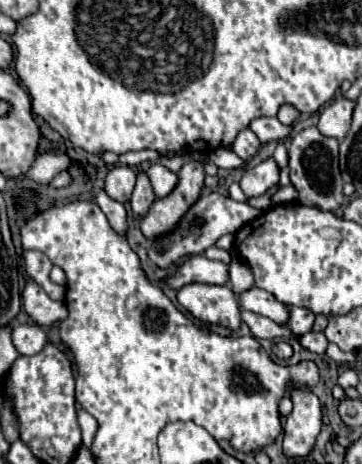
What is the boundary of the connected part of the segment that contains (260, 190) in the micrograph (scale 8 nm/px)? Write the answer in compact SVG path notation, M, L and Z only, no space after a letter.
M267 157L259 165L255 165L251 171L245 171L239 185L241 185L243 193L245 193L245 197L251 199L251 197L263 195L277 181L279 181L279 167L277 167L273 157Z

